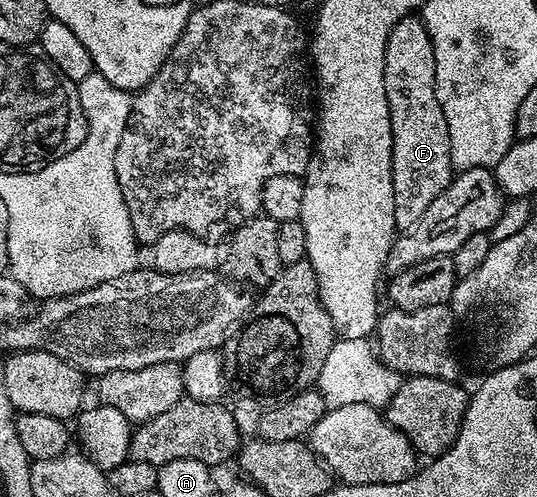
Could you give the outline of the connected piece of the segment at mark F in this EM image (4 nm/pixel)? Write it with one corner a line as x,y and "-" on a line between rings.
406,16
394,27
386,43
384,78
392,128
394,219
397,230
403,231
426,215
426,207
446,191
454,176
450,131
434,83
434,47
419,16

